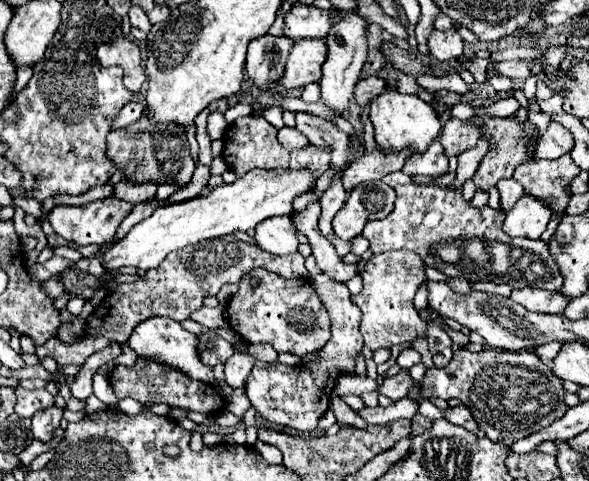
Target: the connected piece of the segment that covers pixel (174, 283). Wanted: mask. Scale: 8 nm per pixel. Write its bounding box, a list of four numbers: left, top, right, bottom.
[36,236,310,366]

